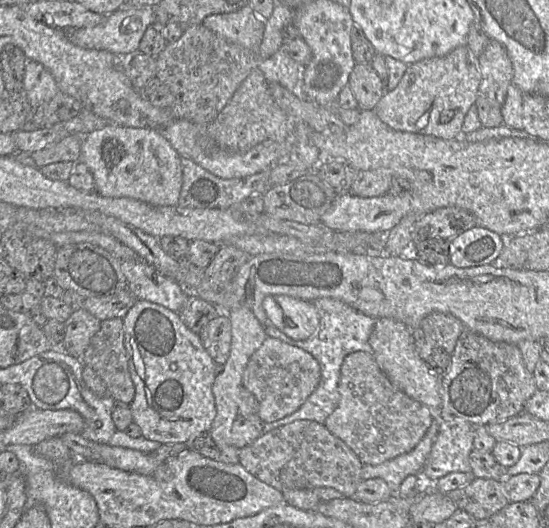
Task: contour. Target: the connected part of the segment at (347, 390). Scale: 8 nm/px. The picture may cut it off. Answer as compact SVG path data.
M348 354L340 368L340 400L324 425L358 456L363 465L376 466L411 451L436 418L436 412L396 388L381 371L373 354Z

